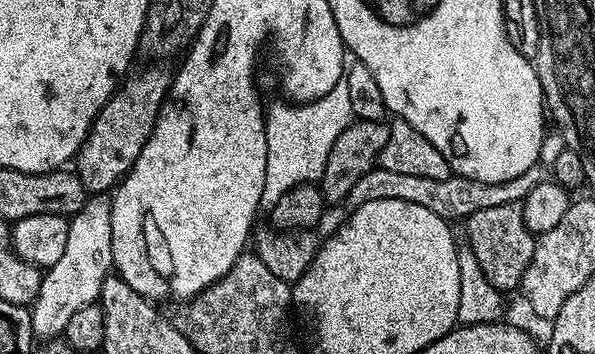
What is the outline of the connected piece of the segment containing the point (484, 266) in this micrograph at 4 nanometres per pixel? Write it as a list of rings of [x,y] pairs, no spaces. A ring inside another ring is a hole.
[[[522,203],[477,210],[477,214],[467,217],[465,227],[466,243],[470,244],[473,254],[477,254],[477,262],[481,270],[485,270],[485,278],[498,292],[510,294],[514,288],[516,291],[522,285],[529,264],[533,262],[537,239],[535,233],[529,230],[529,226],[525,226]]]

